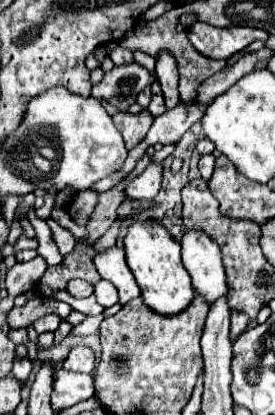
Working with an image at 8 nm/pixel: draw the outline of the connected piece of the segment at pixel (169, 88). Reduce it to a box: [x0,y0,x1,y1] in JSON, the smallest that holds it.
[156,57,180,109]

